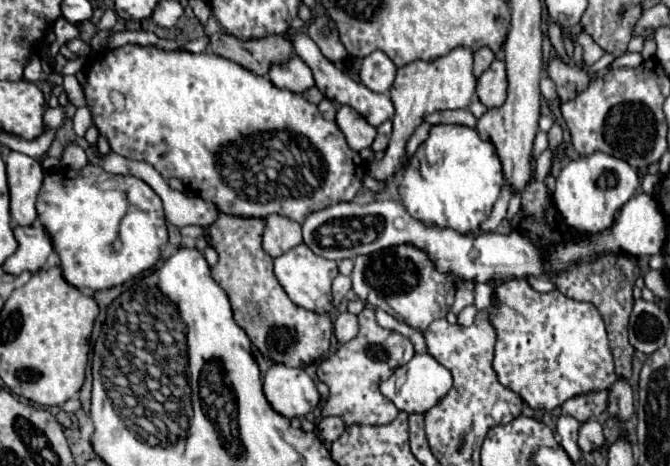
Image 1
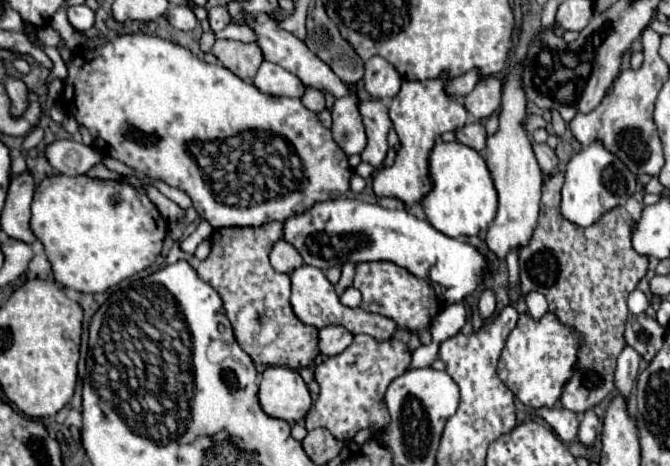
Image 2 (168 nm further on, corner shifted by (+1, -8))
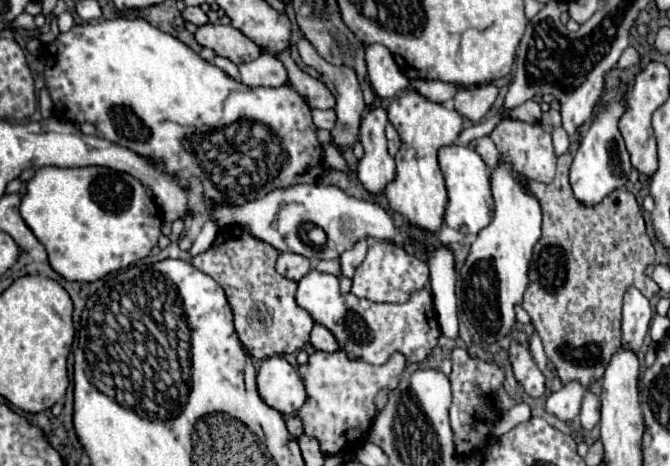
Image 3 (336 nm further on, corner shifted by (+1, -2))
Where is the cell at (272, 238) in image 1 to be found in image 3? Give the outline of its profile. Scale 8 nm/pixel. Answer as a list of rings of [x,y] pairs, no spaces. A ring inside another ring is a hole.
[[[282,252],[278,262],[276,262],[276,270],[286,276],[288,280],[302,280],[308,272],[310,272],[310,260],[300,256],[300,254],[288,254],[288,252]]]

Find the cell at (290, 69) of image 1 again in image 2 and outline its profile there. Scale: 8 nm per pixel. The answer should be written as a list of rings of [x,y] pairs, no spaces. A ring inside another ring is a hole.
[[[264,62],[254,76],[254,86],[272,96],[288,96],[288,98],[302,98],[306,92],[306,86],[300,82],[300,78],[280,64]]]

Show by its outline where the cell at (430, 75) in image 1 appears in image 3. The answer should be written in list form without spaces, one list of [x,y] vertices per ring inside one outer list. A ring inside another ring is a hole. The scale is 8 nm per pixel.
[[[408,92],[394,98],[388,106],[388,120],[400,136],[400,150],[396,154],[396,180],[386,186],[386,198],[390,208],[402,216],[406,226],[420,228],[428,234],[440,234],[446,210],[446,186],[438,168],[438,150],[454,144],[462,132],[462,116],[456,110],[448,110],[442,104],[422,98],[418,92]]]

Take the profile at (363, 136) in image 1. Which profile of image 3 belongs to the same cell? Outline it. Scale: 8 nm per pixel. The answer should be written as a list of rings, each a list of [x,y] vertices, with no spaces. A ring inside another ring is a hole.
[[[302,38],[302,40],[298,42],[298,50],[300,50],[300,56],[302,56],[304,64],[316,68],[316,70],[322,74],[322,82],[324,82],[324,84],[332,90],[332,94],[336,96],[338,122],[336,122],[336,126],[330,130],[334,144],[336,144],[336,146],[354,144],[356,138],[358,138],[358,128],[360,128],[360,122],[362,122],[362,114],[366,112],[366,104],[364,104],[364,100],[362,100],[362,88],[360,88],[360,82],[358,82],[358,76],[356,76],[354,68],[328,64],[326,60],[322,60],[322,58],[318,56],[318,52],[310,46],[310,42],[306,42],[306,38]]]

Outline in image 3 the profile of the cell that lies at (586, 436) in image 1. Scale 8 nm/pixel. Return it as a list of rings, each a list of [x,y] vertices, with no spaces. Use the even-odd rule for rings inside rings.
[[[586,392],[584,400],[582,400],[582,410],[580,410],[580,422],[584,426],[584,430],[592,430],[596,426],[596,422],[600,420],[600,400],[594,392]]]

